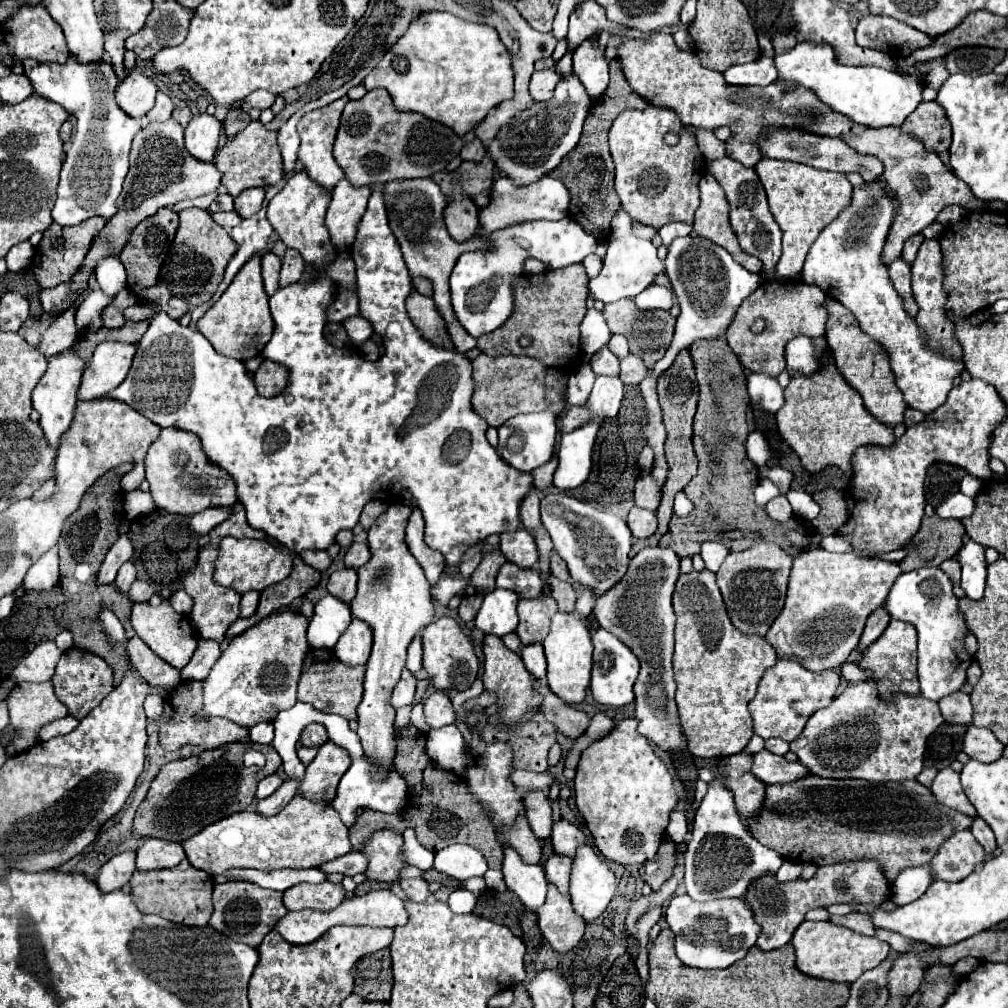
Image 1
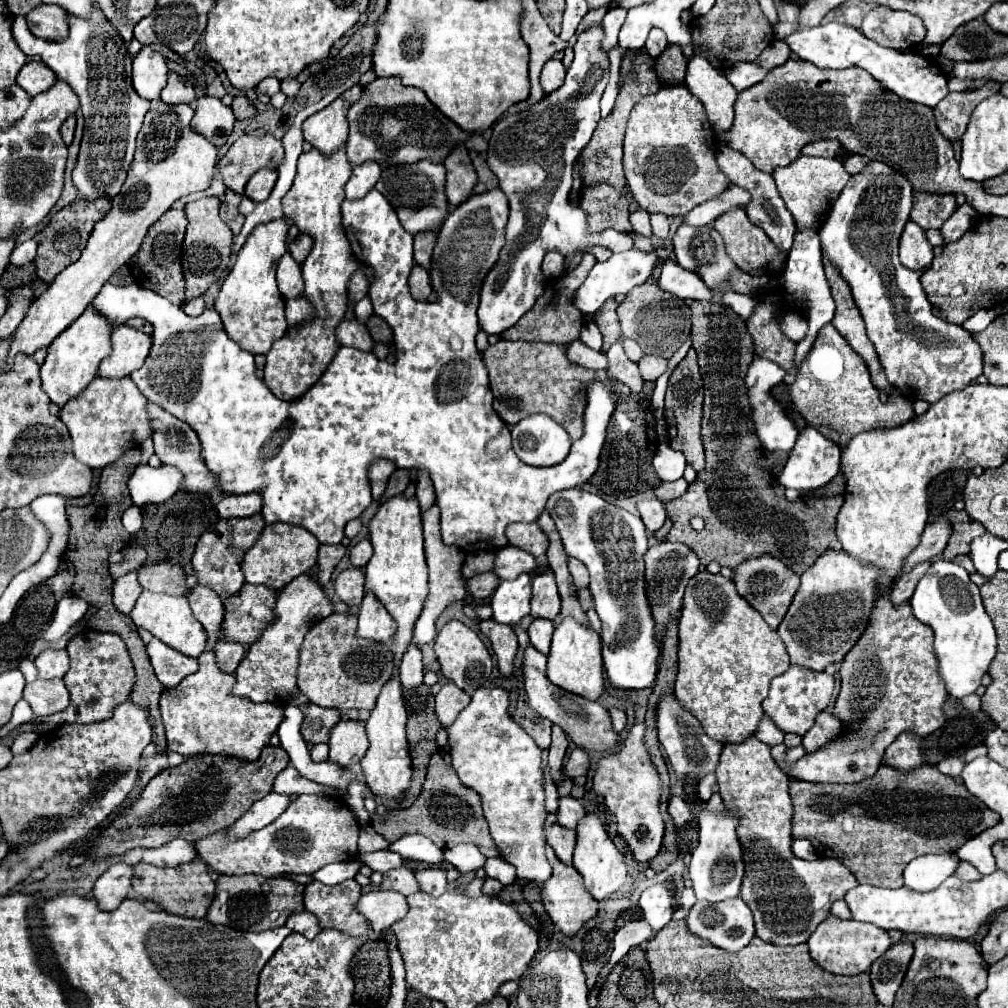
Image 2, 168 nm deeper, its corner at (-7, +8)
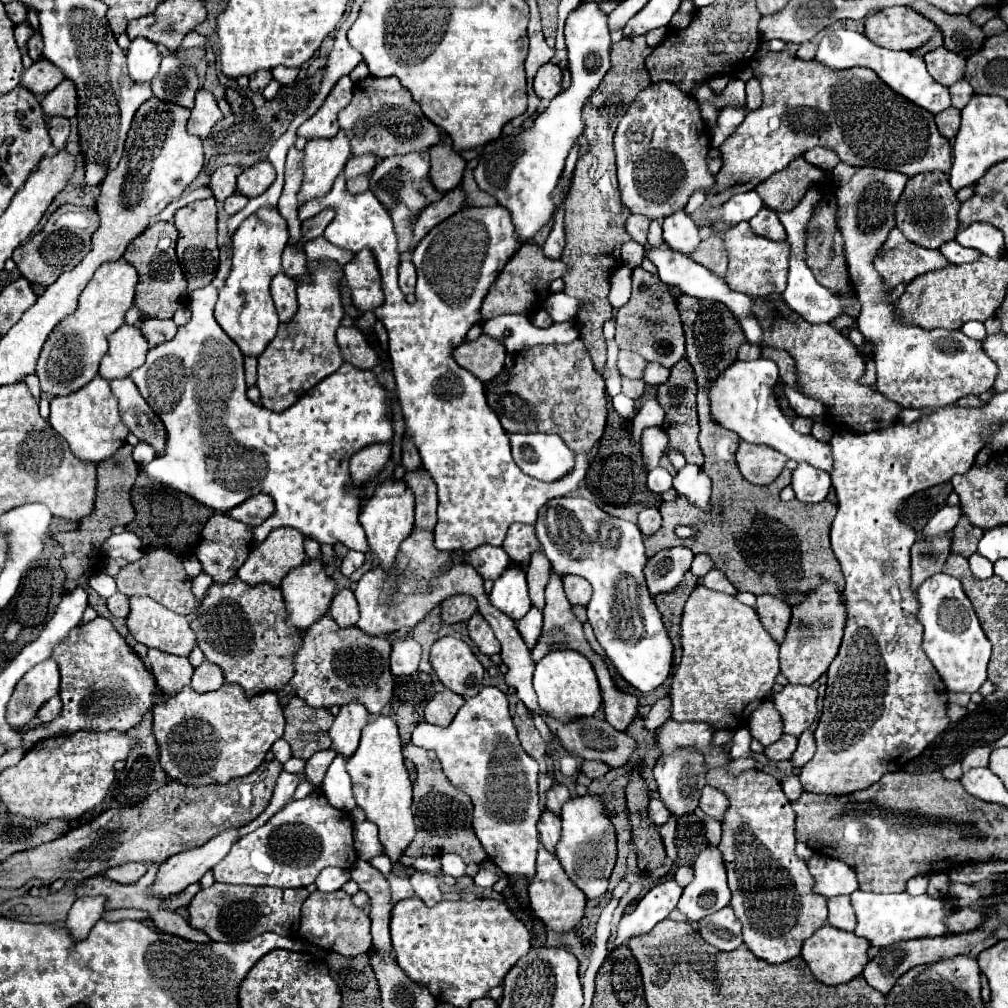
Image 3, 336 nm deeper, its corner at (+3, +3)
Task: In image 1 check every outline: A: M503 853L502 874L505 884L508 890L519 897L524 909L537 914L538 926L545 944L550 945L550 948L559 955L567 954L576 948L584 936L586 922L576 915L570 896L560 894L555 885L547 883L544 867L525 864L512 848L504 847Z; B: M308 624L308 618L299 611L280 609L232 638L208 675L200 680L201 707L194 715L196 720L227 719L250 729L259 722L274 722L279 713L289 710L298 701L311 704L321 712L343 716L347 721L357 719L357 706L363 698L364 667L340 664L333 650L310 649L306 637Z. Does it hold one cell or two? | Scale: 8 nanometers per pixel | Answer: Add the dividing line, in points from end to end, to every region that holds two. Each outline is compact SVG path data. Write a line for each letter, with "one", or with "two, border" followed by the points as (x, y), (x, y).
A: two, border (549, 884), (544, 903), (535, 912)
B: two, border (309, 648), (304, 655), (298, 677), (295, 692), (295, 697), (298, 700)

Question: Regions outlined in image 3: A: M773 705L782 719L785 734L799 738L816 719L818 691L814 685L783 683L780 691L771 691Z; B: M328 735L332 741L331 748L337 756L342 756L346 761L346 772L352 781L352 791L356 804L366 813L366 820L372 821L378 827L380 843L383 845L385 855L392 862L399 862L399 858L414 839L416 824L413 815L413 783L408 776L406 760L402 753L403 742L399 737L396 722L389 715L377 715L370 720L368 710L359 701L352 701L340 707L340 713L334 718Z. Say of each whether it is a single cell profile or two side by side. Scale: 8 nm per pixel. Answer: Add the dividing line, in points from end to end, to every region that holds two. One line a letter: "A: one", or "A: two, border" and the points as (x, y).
A: one
B: two, border (370, 721), (360, 731), (358, 746), (351, 755), (345, 758)

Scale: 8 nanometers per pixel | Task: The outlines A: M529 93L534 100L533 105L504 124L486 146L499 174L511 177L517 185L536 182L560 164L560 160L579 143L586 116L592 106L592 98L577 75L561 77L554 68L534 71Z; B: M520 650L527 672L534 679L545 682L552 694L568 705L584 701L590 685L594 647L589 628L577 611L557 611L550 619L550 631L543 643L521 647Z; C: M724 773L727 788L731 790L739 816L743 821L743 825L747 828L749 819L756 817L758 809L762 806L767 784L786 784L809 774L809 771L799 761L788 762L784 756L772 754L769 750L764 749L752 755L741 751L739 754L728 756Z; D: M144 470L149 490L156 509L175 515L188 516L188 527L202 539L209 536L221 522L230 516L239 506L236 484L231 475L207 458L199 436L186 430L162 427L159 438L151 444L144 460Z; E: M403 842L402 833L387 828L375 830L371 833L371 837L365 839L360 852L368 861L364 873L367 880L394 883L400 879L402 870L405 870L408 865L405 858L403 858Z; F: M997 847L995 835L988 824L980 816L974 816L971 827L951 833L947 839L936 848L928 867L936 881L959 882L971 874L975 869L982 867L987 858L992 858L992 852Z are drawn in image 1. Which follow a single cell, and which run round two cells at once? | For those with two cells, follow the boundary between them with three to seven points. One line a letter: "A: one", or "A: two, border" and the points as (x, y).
A: two, border (562, 77), (548, 99), (534, 102)
B: two, border (542, 644), (546, 664), (545, 681)
C: two, border (752, 755), (750, 772), (765, 785)
D: two, border (233, 509), (208, 507), (193, 513), (189, 518)
E: one
F: two, border (967, 829), (982, 846), (987, 857)

